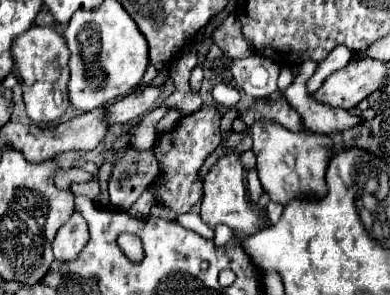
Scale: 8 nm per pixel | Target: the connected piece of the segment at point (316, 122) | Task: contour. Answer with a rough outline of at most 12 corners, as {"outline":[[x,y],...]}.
{"outline":[[305,61],[281,95],[303,127],[329,133],[361,121],[345,109],[327,107],[307,91],[315,63]]}

